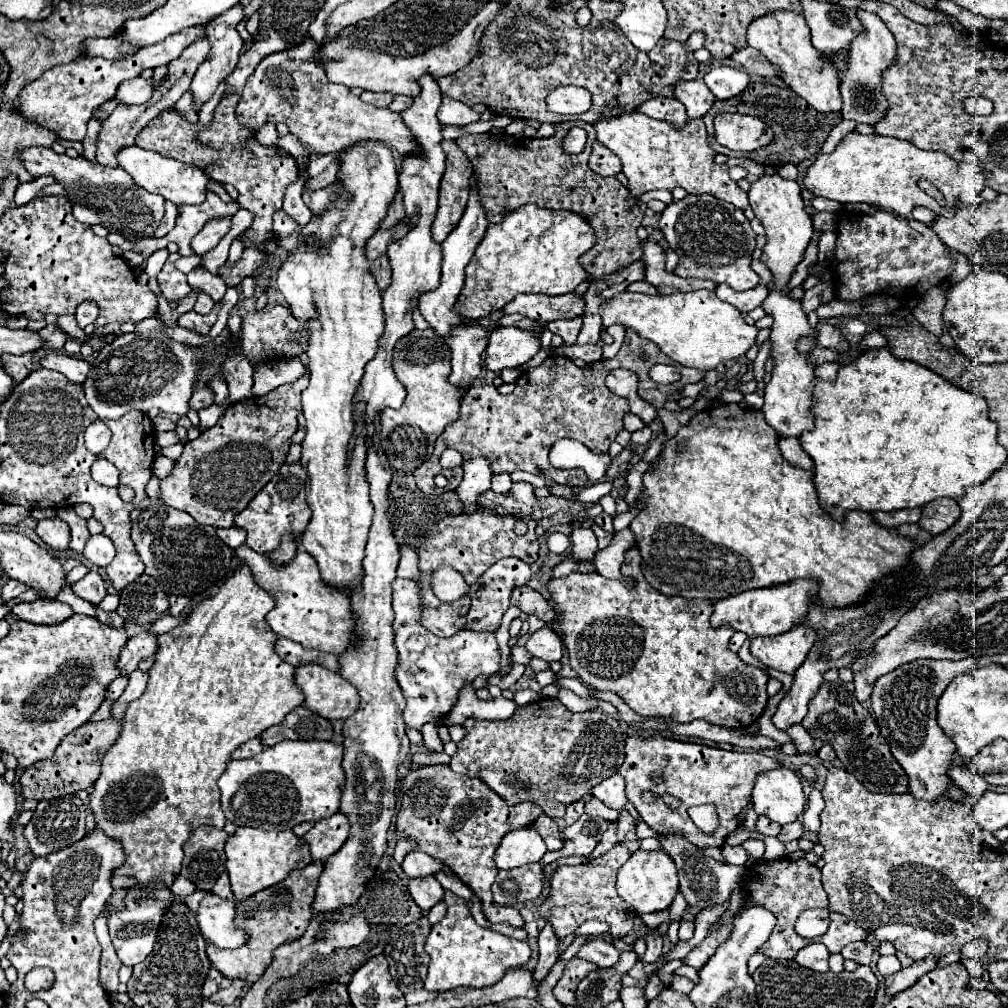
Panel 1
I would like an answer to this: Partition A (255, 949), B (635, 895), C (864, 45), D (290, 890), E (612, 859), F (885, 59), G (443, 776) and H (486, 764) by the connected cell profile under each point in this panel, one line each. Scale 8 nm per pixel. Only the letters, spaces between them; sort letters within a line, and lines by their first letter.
A D
B
C F
E
G
H

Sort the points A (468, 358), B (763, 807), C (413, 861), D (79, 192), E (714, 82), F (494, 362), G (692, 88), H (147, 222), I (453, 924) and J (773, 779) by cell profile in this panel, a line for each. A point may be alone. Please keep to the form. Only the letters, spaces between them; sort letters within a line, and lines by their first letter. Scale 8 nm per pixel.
A
B J
C
D H
E
F
G
I

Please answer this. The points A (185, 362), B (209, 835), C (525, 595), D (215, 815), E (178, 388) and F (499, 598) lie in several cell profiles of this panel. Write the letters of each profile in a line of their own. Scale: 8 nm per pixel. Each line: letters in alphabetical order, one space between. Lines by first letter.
A E
B
C
D
F

